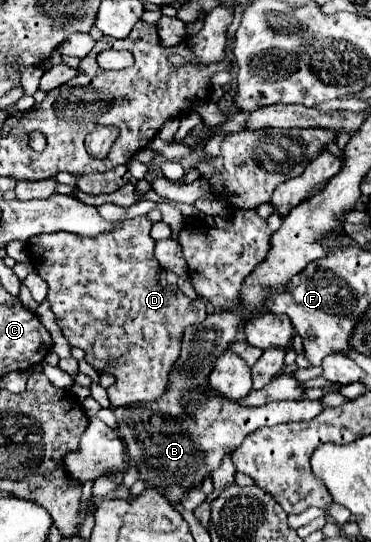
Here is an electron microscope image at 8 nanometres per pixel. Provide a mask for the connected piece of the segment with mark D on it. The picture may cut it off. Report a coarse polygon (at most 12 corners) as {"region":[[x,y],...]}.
{"region":[[147,217],[29,239],[47,299],[113,407],[161,397],[203,299]]}

